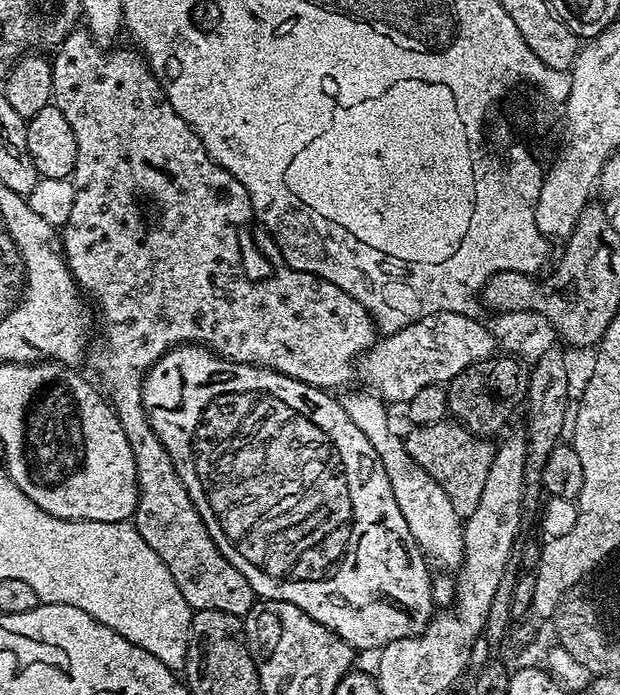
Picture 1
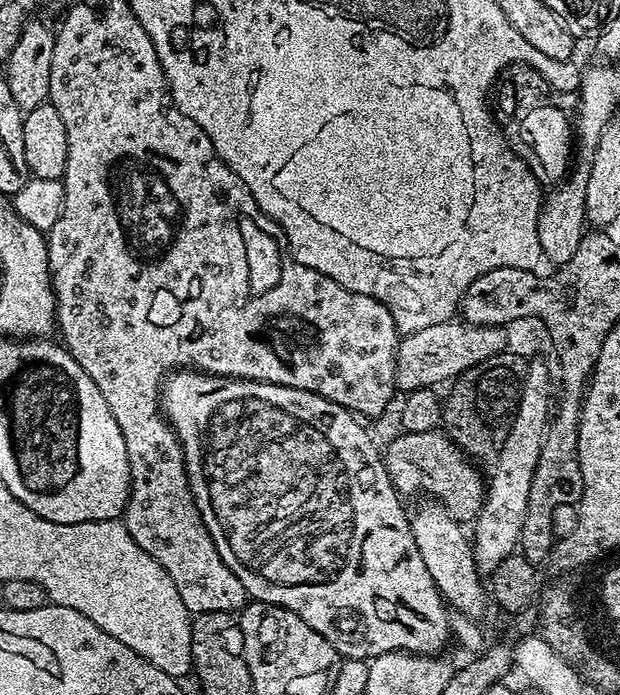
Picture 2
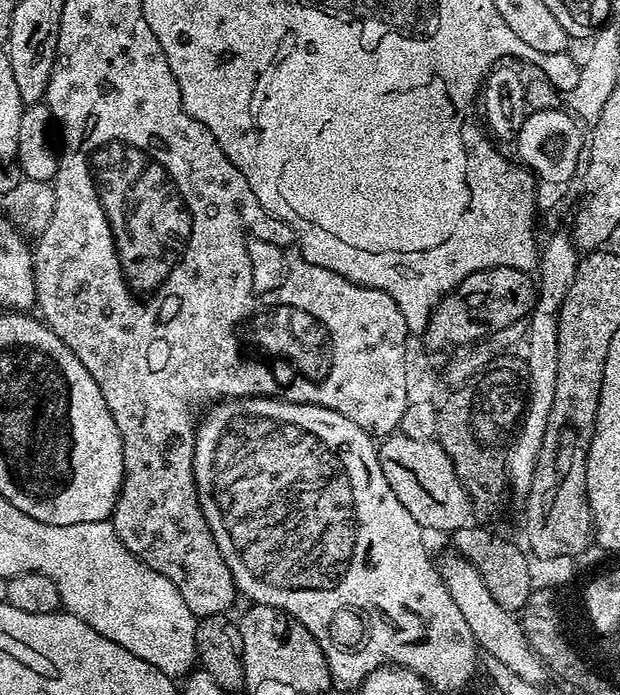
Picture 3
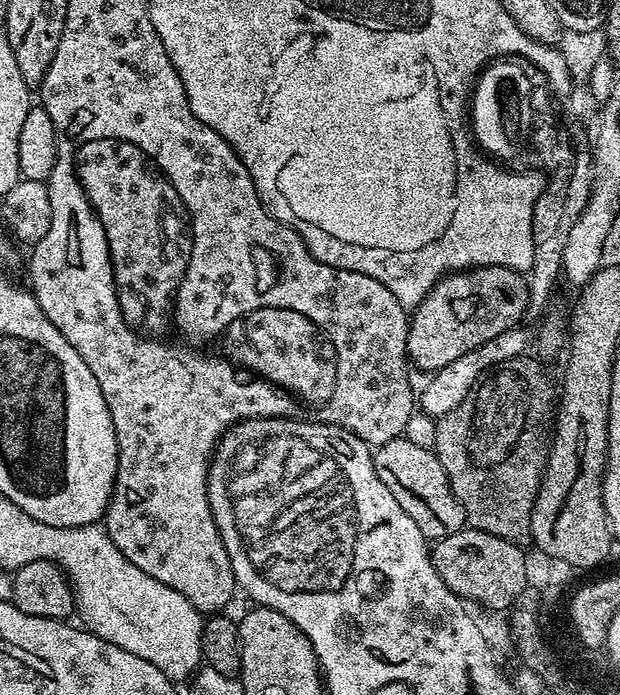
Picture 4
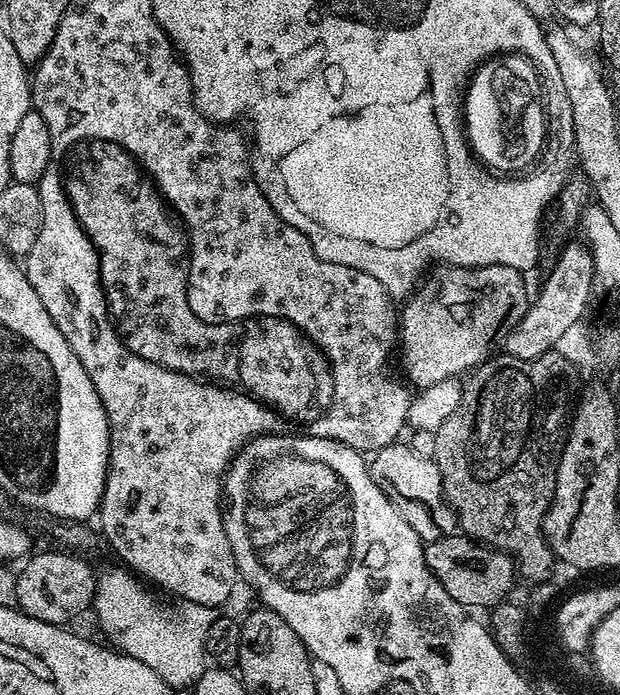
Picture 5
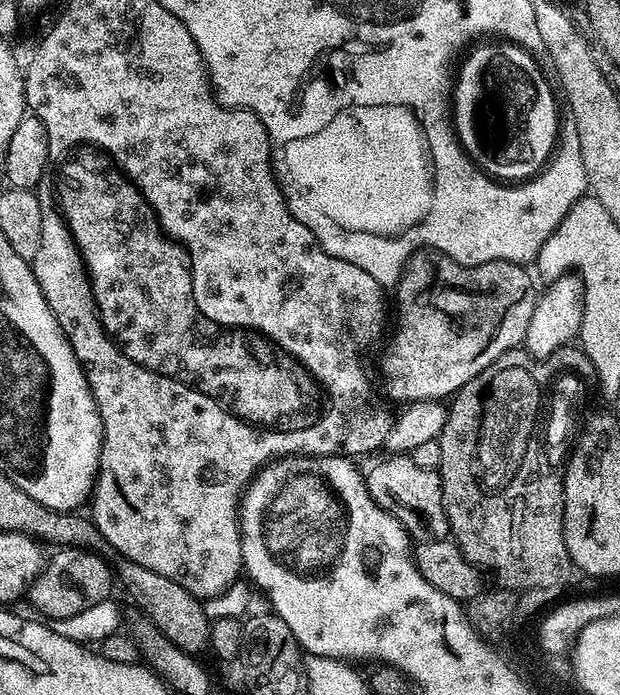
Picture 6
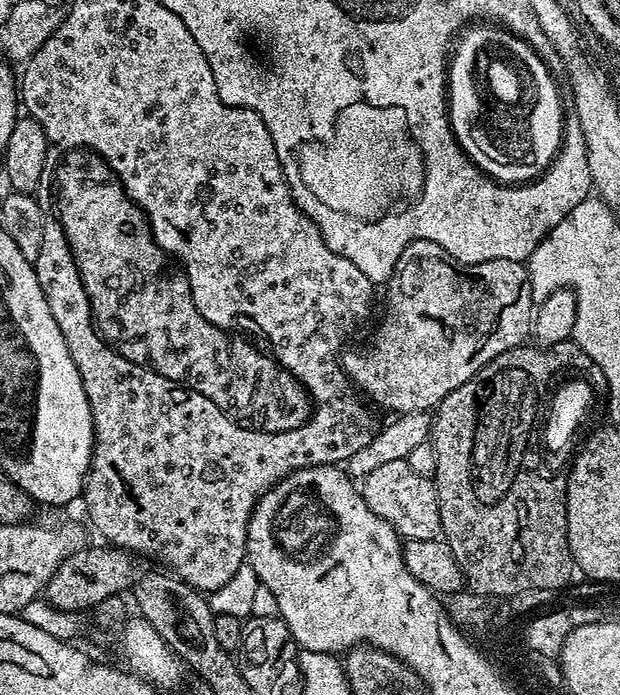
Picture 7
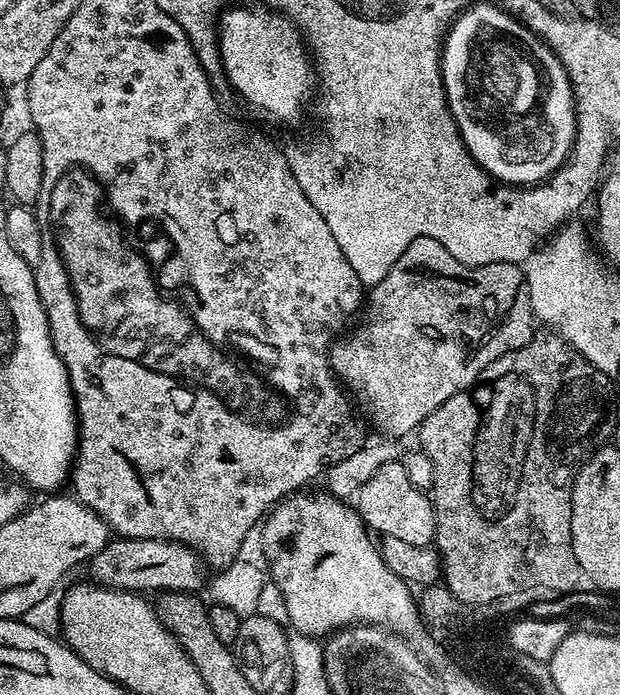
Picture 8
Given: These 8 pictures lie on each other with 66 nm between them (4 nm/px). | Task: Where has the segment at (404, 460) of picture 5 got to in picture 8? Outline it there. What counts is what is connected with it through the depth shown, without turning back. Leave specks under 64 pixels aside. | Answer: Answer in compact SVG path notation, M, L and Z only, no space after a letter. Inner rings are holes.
M391 460L386 466L374 470L374 478L370 478L370 482L363 484L356 493L354 507L369 529L381 537L390 535L402 538L420 547L429 546L436 539L436 515L432 509L432 497L425 489L410 482L410 474L406 474L400 460Z

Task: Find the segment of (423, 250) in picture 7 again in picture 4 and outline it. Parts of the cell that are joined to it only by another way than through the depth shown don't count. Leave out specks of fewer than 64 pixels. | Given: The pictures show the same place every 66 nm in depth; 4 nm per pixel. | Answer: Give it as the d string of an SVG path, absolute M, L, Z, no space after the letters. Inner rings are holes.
M502 266L470 268L462 272L449 272L447 276L436 281L430 294L411 313L408 321L408 358L425 374L438 371L442 366L450 366L462 354L470 354L482 342L498 338L506 330L517 327L528 311L528 280L519 271Z

